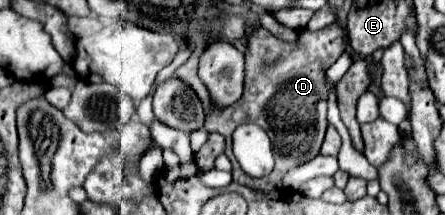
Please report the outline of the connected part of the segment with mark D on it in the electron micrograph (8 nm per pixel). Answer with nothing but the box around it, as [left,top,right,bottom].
[175,24,347,190]

